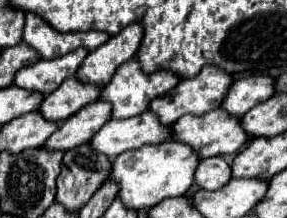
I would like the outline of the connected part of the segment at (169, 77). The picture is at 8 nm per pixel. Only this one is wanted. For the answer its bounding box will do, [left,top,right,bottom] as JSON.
[98,60,180,120]

